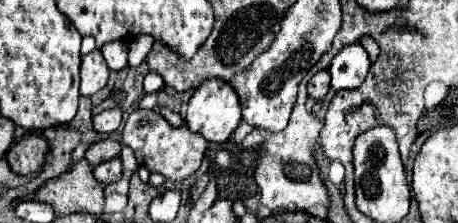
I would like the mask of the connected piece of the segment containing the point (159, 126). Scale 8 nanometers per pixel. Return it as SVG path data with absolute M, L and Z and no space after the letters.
M139 108L129 114L129 120L125 122L121 134L121 142L135 152L139 166L145 166L149 172L159 172L165 178L171 178L175 182L189 178L199 168L207 148L207 140L199 134L189 132L185 124L175 128L155 110L139 110Z

